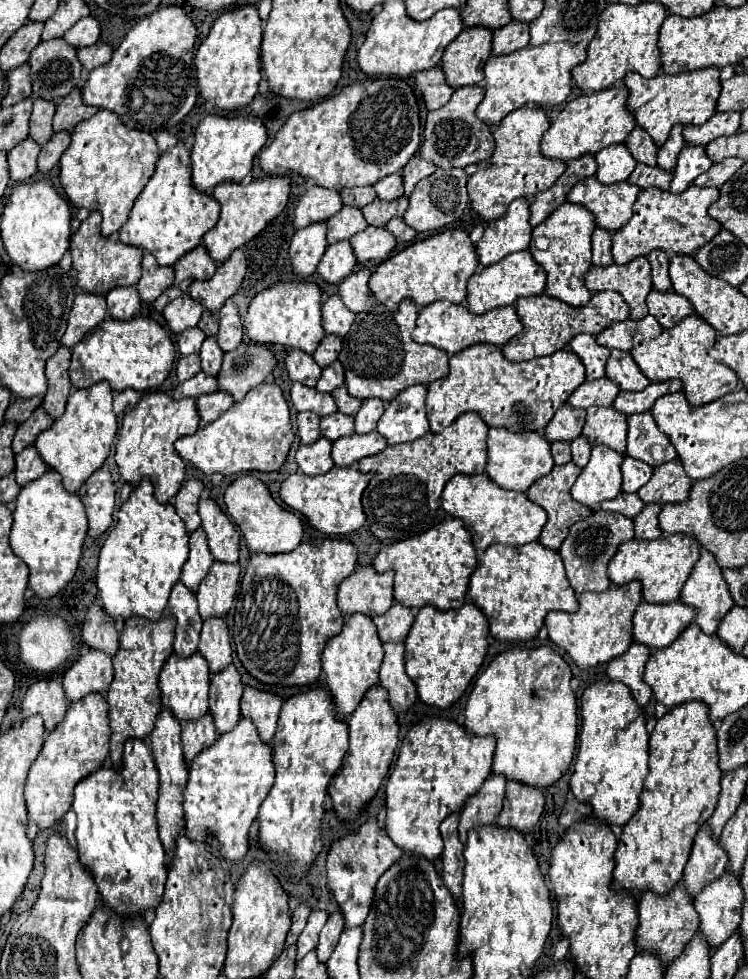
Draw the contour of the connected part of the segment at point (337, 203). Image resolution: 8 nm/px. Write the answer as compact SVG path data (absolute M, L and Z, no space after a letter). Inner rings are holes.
M315 184L301 196L295 208L295 228L305 228L313 222L327 220L335 216L341 208L343 208L343 200L339 192Z

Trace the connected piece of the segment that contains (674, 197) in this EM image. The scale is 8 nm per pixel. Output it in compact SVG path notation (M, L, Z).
M691 184L681 194L665 192L659 188L641 190L633 206L631 220L623 228L613 232L613 248L611 248L613 260L617 264L627 264L637 256L647 256L655 248L671 254L693 254L721 230L721 224L707 214L707 208L717 198L719 198L717 188L695 186L695 184Z

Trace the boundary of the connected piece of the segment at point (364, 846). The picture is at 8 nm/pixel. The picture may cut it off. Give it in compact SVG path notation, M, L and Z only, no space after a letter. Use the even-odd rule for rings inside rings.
M365 808L361 810L361 814L365 816L365 822L357 830L331 842L331 848L327 852L327 862L325 862L327 882L345 914L345 926L363 924L371 908L371 900L379 876L383 876L383 872L391 868L395 860L399 860L403 854L403 850L397 844L393 844L393 840L387 836L387 830L383 824L379 824L377 816L367 816ZM343 864L349 864L351 870L343 868Z

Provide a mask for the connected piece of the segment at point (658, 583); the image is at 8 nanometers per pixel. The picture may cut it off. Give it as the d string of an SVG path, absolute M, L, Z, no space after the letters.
M667 534L657 540L639 540L631 538L617 548L617 554L611 558L607 576L613 584L627 584L639 580L643 584L643 598L653 604L673 602L679 598L683 584L687 582L695 562L699 560L699 542L695 536L687 534Z

